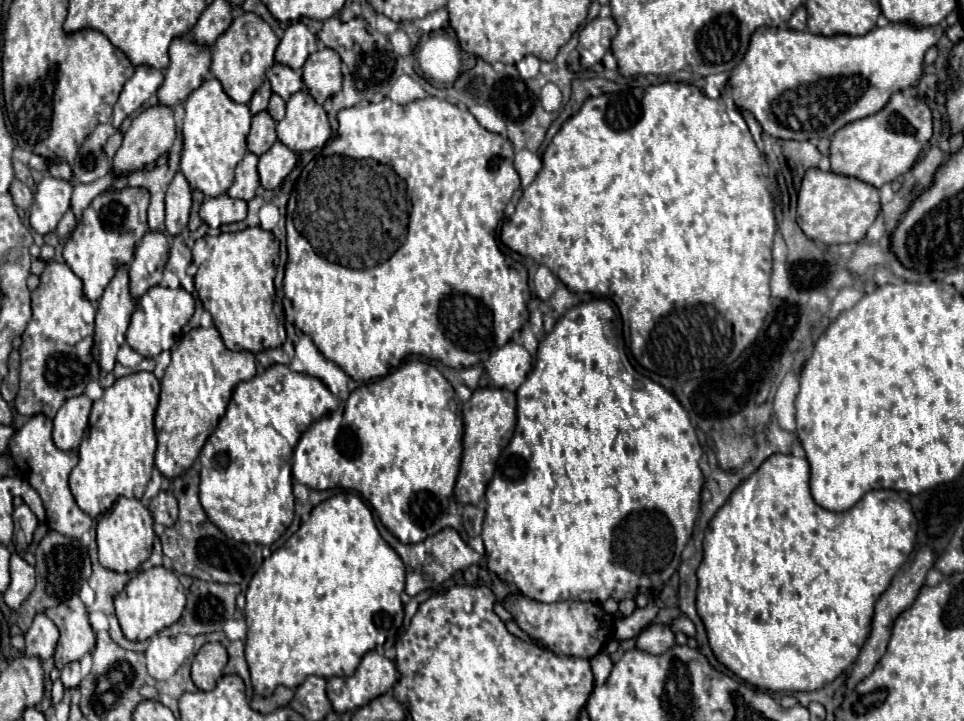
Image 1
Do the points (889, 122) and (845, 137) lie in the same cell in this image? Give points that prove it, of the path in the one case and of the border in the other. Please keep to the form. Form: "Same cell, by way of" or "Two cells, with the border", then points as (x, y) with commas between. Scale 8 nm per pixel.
Same cell, by way of (866, 128)

